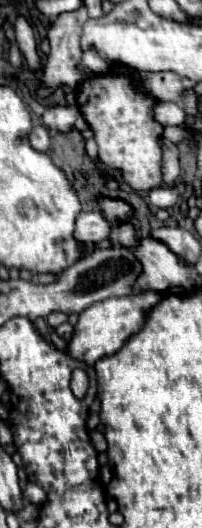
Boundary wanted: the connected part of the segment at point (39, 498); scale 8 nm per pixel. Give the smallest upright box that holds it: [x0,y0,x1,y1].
[23,482,47,505]

